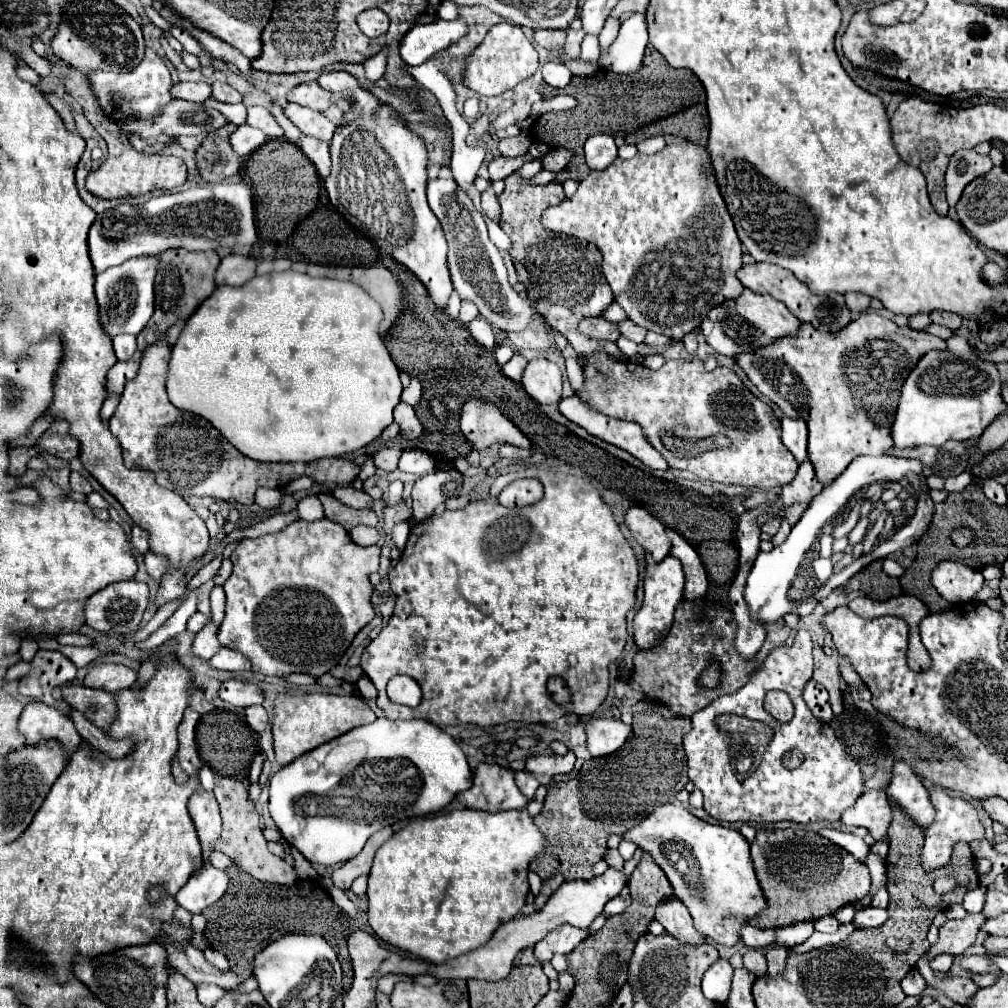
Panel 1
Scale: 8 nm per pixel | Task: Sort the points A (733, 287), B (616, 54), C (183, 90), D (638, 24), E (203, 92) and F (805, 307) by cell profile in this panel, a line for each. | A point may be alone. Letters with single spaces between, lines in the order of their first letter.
A
B D
C E
F

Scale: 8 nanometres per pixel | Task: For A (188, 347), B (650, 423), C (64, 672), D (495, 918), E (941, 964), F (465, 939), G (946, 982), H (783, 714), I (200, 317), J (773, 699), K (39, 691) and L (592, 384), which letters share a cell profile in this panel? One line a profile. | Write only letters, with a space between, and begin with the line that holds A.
A I
B L
C K
D F
E
G
H J

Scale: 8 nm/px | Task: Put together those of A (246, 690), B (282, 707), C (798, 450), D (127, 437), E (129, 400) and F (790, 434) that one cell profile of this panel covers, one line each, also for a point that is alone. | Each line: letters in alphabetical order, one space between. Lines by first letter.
A
B
C F
D E

